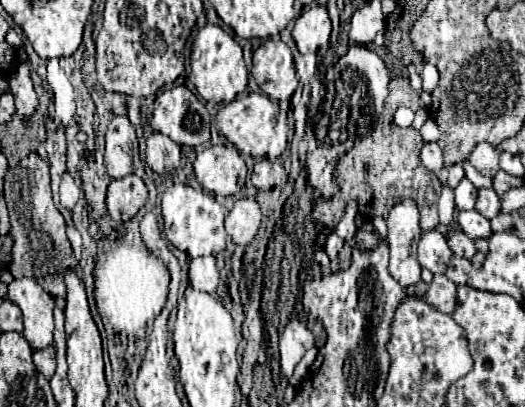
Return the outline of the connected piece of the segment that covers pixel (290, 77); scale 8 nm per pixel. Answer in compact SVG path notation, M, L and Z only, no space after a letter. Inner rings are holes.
M266 40L252 56L252 76L272 100L288 100L296 86L296 68L292 50L282 40Z

